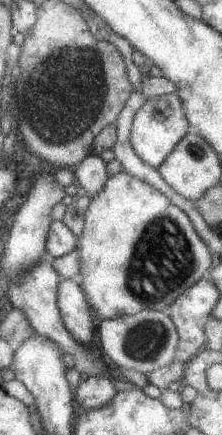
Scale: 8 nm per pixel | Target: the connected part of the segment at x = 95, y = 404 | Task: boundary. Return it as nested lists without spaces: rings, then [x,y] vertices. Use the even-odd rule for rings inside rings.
[[[90,376],[83,378],[76,391],[74,400],[84,409],[98,409],[102,405],[109,405],[110,399],[116,393],[113,380],[107,376]]]

